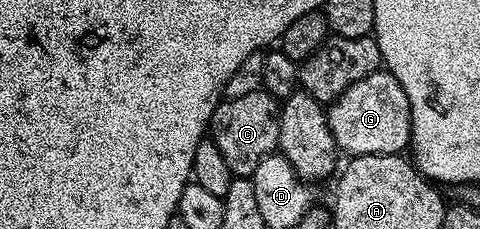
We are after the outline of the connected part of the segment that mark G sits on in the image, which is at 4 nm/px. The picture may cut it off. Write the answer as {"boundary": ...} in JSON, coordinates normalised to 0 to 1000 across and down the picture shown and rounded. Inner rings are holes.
{"boundary":[[[792,306],[735,358],[719,410],[710,410],[681,472],[685,568],[702,620],[708,668],[735,681],[821,681],[838,668],[856,616],[856,485],[852,428],[844,428],[844,393],[835,393],[835,358],[819,341],[819,323]]]}

